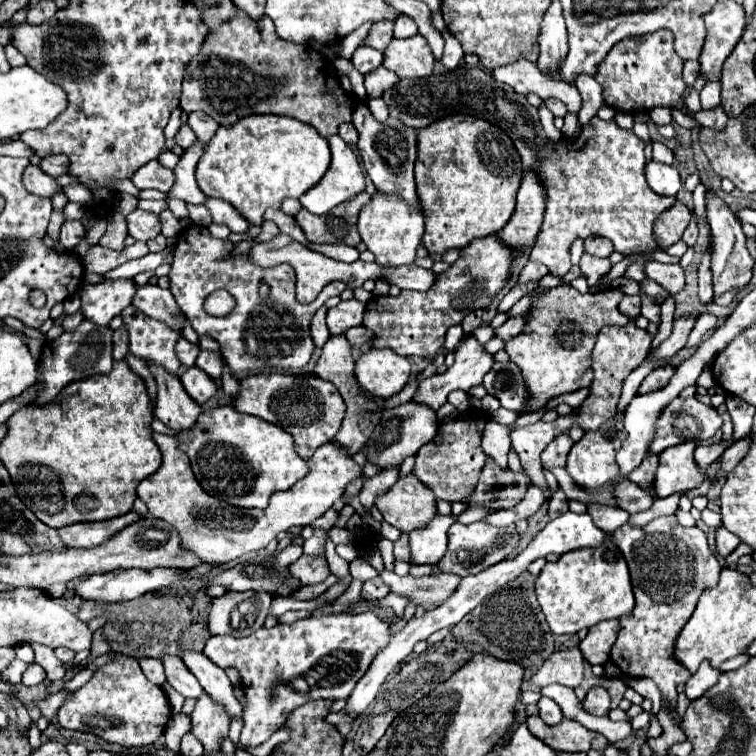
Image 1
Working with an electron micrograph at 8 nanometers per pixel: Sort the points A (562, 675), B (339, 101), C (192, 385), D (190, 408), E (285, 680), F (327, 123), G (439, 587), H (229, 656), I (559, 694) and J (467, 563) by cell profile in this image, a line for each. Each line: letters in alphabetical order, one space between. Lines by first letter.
A
B F
C
D
E H
G
I
J

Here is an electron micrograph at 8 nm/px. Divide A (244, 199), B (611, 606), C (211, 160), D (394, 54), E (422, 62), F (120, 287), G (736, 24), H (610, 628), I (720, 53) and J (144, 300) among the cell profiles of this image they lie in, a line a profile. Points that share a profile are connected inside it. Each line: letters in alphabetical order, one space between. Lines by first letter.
A C
B
D E
F
G I
H
J

